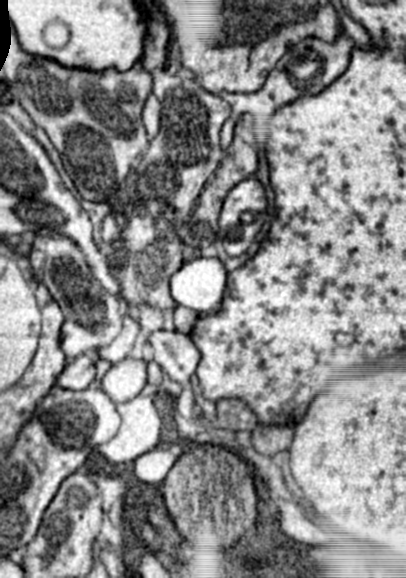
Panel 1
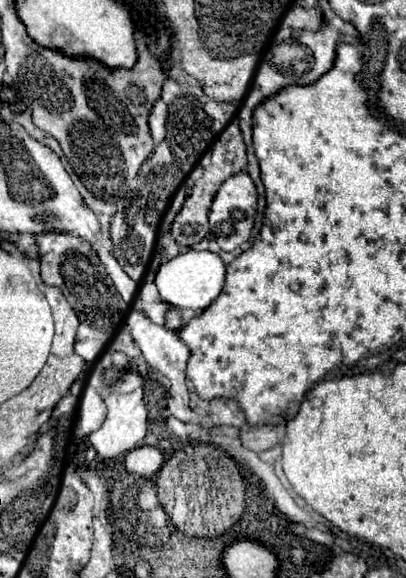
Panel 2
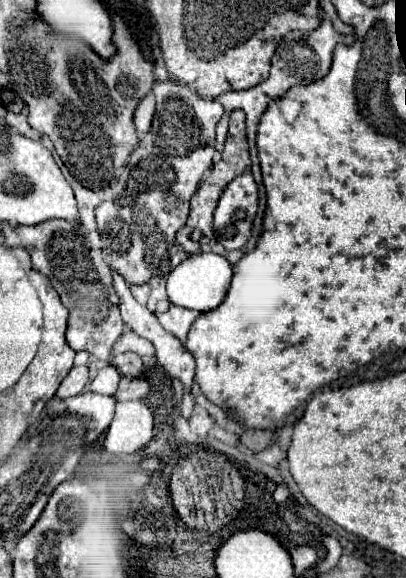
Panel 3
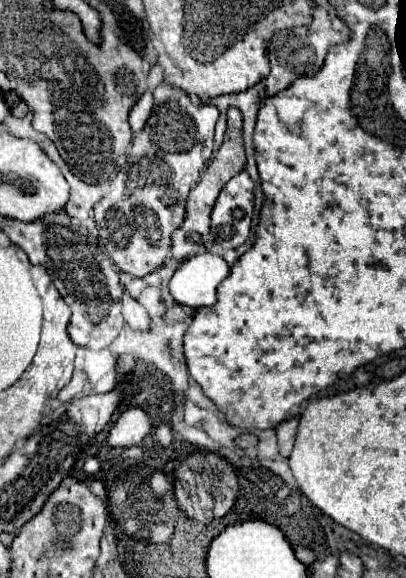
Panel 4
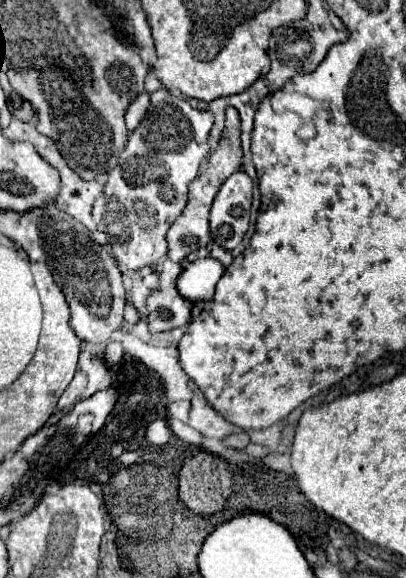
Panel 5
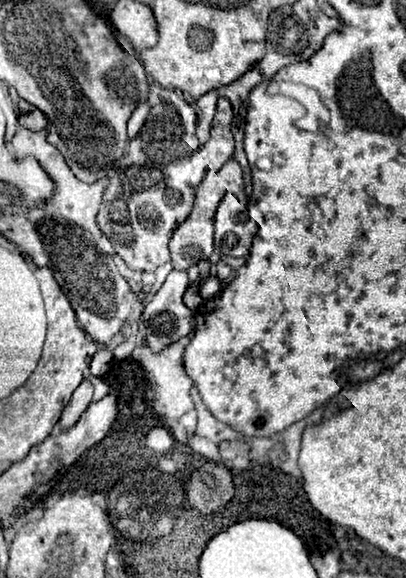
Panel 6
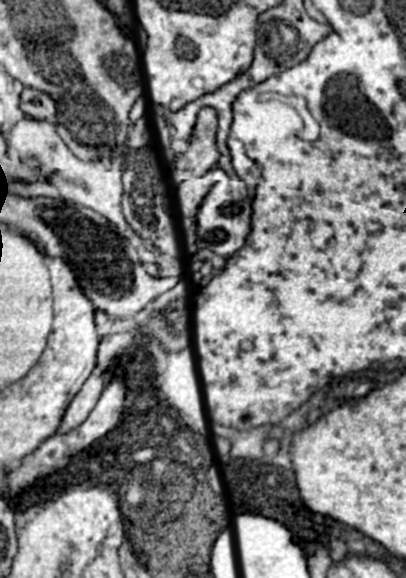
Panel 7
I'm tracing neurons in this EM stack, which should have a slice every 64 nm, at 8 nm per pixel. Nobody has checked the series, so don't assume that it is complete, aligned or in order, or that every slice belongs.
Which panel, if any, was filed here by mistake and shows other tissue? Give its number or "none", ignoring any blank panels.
none

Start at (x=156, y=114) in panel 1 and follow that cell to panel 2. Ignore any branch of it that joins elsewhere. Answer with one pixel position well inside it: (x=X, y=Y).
(x=157, y=120)

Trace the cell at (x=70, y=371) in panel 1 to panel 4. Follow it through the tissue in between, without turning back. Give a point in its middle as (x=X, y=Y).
(x=77, y=385)

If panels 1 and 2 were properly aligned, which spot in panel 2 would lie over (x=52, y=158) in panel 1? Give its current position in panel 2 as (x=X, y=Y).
(x=61, y=162)

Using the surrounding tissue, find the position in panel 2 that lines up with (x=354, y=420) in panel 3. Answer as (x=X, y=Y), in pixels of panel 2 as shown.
(x=348, y=417)

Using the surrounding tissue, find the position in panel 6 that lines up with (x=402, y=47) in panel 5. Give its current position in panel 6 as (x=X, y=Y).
(x=396, y=39)

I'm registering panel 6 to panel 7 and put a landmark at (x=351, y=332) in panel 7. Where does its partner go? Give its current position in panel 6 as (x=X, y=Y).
(x=349, y=320)

